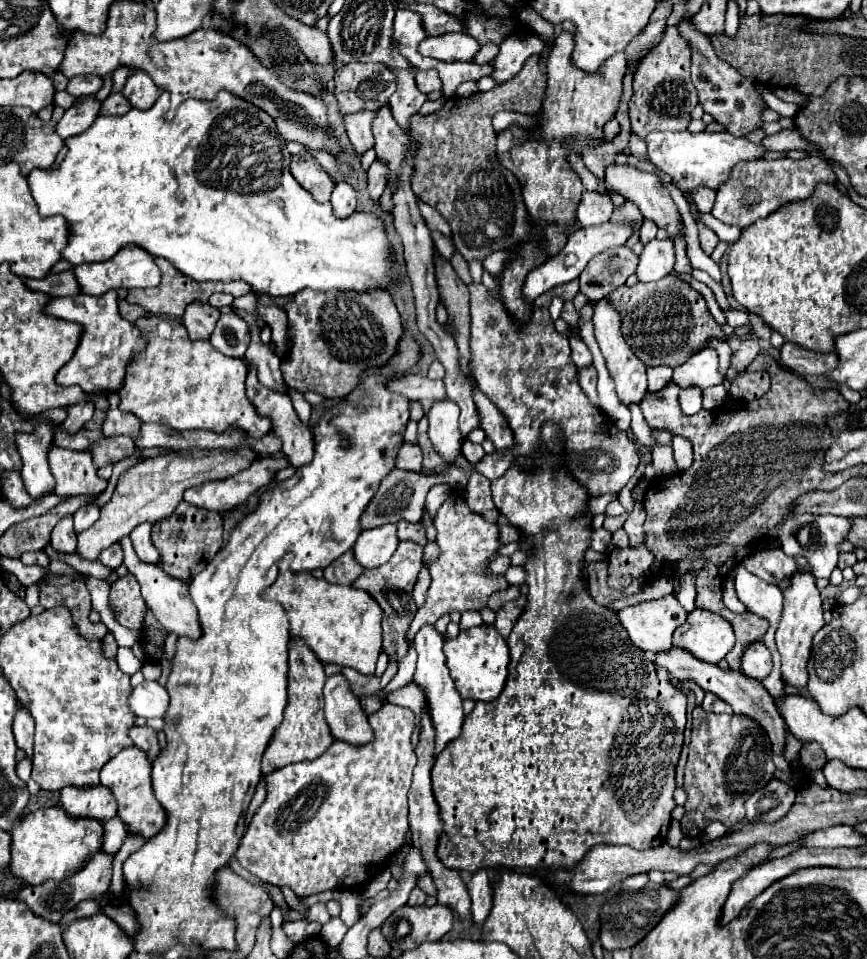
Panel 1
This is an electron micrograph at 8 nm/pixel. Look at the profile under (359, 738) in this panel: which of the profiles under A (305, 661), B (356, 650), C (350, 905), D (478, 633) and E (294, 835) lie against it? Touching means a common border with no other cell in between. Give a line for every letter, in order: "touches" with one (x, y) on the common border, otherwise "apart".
A: touches (323, 714)
B: apart
C: apart
D: apart
E: touches (361, 744)

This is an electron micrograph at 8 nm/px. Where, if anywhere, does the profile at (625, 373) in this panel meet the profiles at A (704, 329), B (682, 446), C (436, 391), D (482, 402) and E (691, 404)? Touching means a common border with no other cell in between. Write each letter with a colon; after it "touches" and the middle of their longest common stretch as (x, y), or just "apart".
A: touches (623, 334)
B: apart
C: apart
D: apart
E: apart

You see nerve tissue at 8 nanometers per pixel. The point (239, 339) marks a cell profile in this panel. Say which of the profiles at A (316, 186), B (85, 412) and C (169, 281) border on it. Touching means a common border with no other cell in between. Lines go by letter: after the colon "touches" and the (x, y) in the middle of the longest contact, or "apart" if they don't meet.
A: apart
B: apart
C: apart

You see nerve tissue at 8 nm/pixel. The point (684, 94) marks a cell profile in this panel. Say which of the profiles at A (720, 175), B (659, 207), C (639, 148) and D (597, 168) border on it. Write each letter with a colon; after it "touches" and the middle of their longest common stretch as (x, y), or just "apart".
A: touches (665, 130)
B: apart
C: touches (637, 136)
D: touches (633, 83)

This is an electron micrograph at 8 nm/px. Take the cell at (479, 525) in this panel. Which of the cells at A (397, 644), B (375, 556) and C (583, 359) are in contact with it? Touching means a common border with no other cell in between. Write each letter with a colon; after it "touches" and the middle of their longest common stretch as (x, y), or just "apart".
A: touches (409, 627)
B: apart
C: apart

